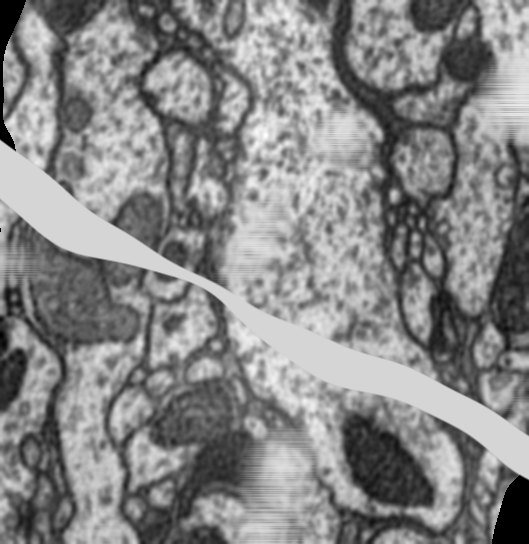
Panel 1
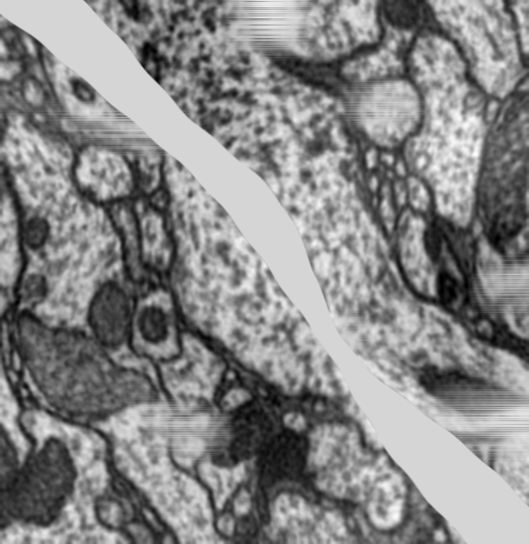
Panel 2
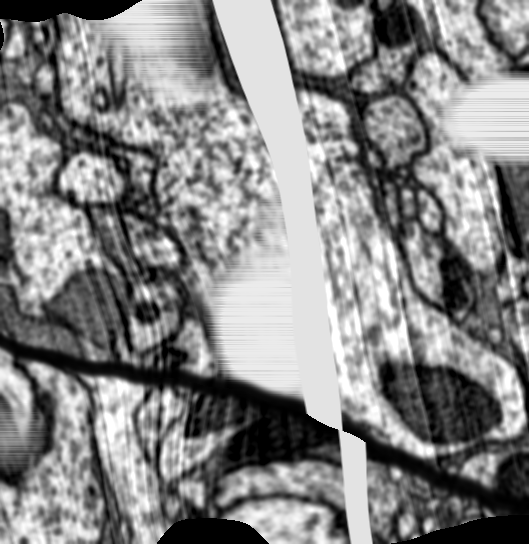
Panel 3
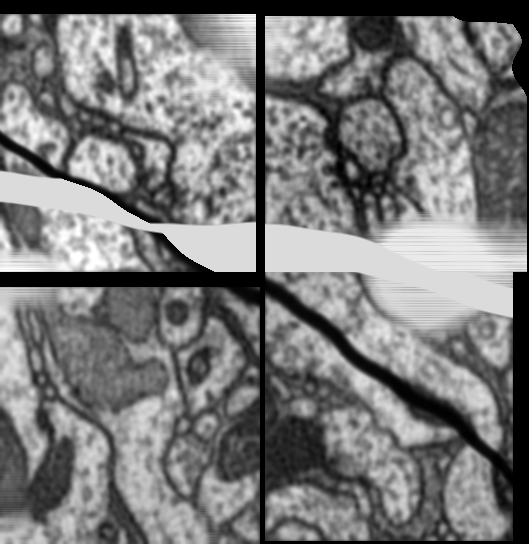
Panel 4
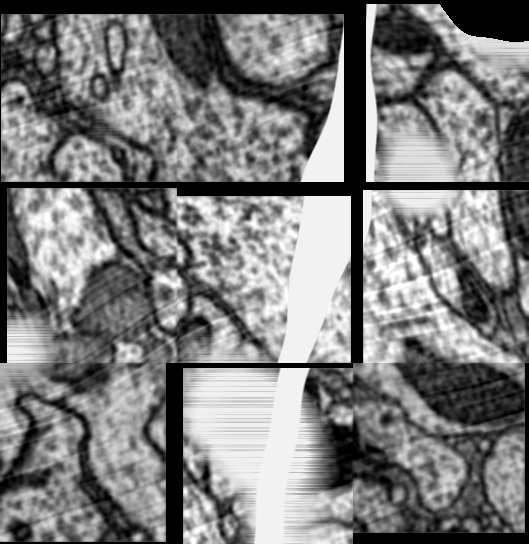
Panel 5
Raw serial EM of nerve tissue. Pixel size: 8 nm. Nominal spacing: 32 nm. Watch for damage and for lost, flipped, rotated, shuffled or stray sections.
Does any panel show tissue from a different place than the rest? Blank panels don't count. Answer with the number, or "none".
none

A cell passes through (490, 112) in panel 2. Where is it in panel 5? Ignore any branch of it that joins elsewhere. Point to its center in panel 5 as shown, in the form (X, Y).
(507, 113)

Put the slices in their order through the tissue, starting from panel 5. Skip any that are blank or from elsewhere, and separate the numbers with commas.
5, 3, 4, 1, 2

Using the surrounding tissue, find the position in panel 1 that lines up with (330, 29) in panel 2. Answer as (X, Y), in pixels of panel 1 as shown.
(390, 64)

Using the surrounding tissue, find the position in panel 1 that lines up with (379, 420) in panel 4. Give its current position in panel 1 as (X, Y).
(320, 471)

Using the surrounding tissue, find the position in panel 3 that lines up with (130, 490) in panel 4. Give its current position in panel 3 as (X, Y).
(107, 448)

